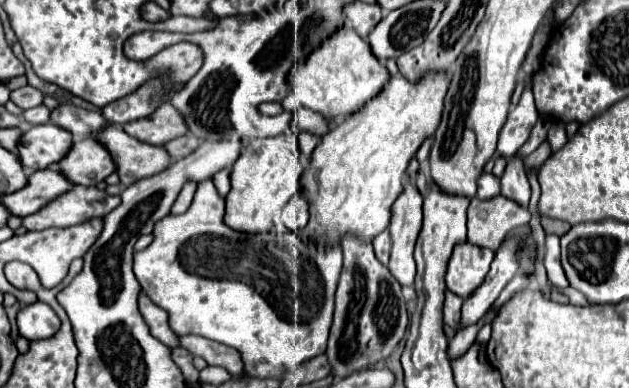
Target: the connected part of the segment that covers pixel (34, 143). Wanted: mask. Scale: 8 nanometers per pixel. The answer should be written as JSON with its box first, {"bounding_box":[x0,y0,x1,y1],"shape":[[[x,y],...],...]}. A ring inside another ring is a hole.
{"bounding_box":[19,123,73,173],"shape":[[[45,123],[29,127],[23,133],[23,139],[19,139],[19,157],[27,171],[33,173],[57,165],[71,147],[73,135],[67,129],[55,123]]]}

